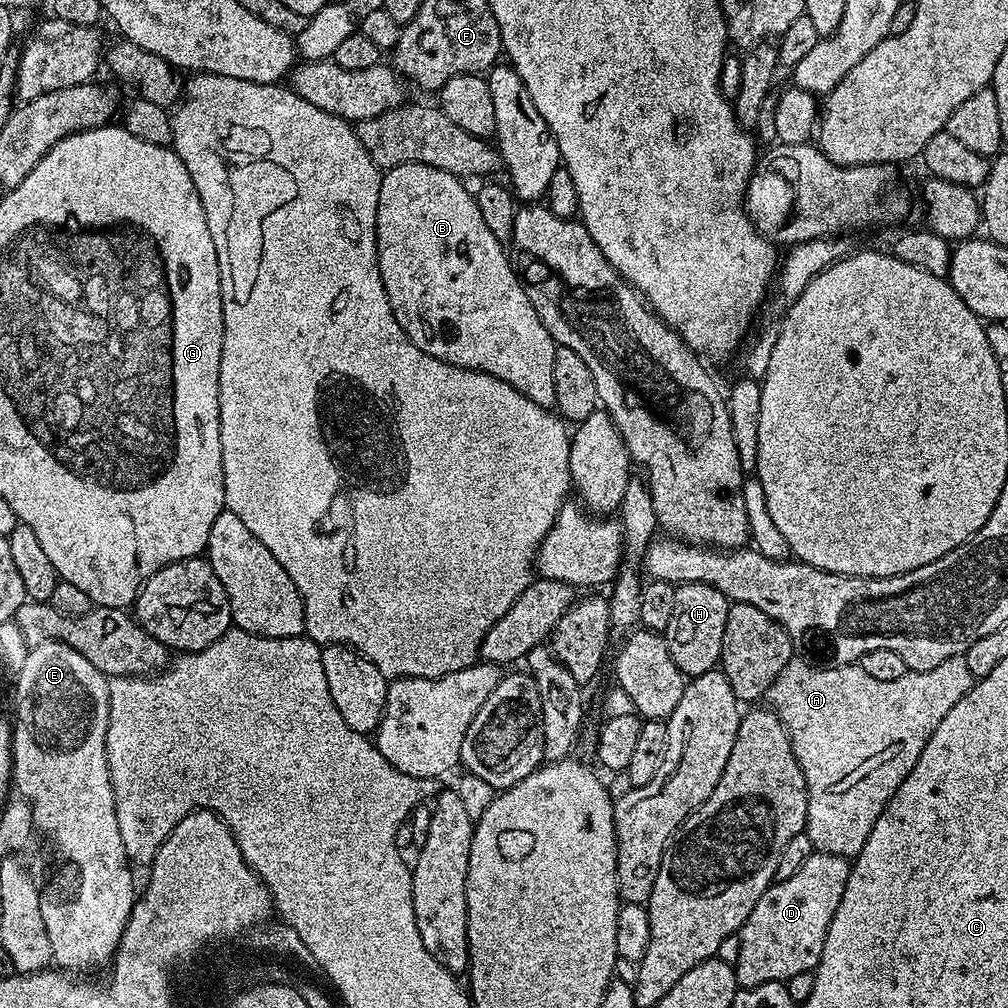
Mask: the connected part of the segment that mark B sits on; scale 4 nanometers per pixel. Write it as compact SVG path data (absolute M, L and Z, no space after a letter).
M425 164L394 166L381 175L380 189L378 190L378 218L376 219L376 249L378 250L378 266L380 267L382 286L386 286L386 294L390 298L394 318L398 322L398 326L402 326L402 330L408 335L410 342L414 342L414 346L418 346L418 350L459 368L490 374L502 382L514 386L514 390L526 394L526 398L530 398L530 402L536 402L538 406L551 409L556 403L554 358L558 345L546 330L546 326L542 326L542 318L538 318L538 310L534 310L534 302L530 302L530 298L526 298L526 290L521 284L519 276L516 275L513 261L510 259L505 245L498 238L494 238L494 233L486 227L486 221L478 211L475 195L471 191L467 192L464 189L464 184L465 181L461 177Z

